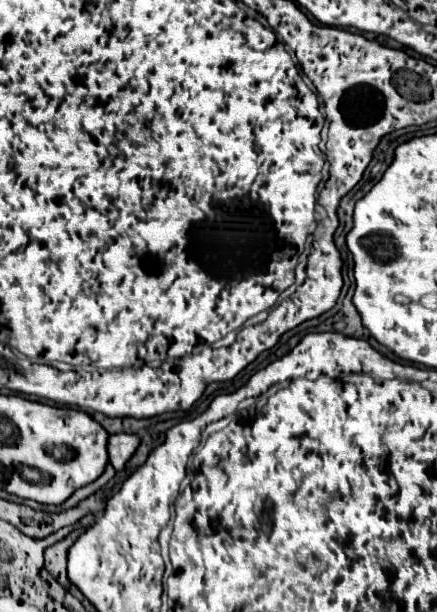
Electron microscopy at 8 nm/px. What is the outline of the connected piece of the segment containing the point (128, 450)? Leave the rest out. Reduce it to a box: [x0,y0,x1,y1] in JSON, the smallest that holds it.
[109,434,141,470]

